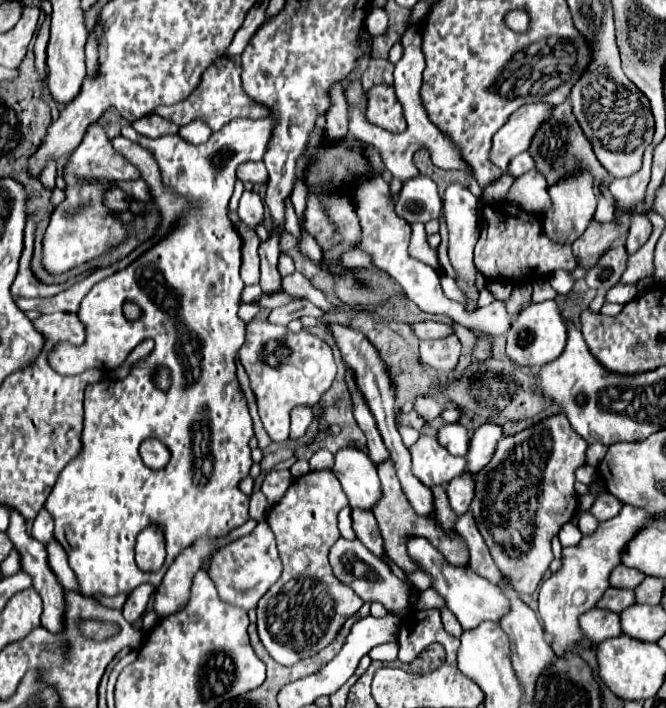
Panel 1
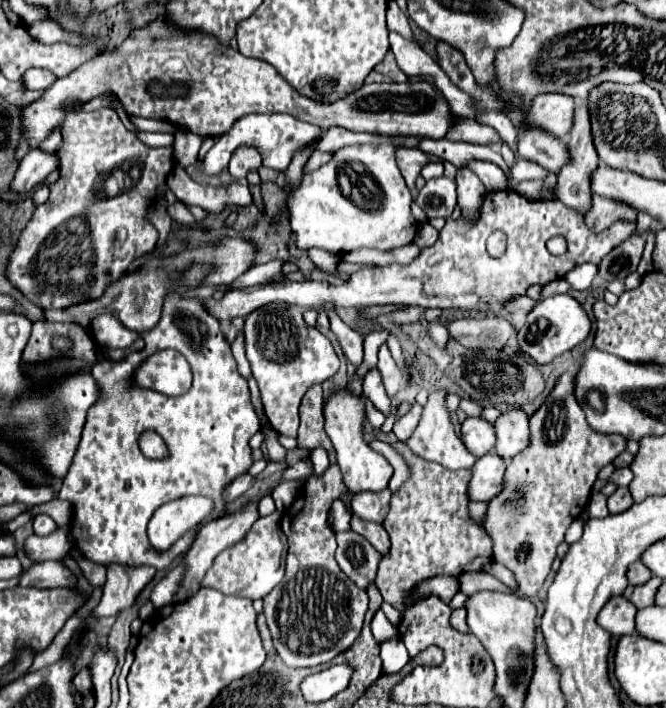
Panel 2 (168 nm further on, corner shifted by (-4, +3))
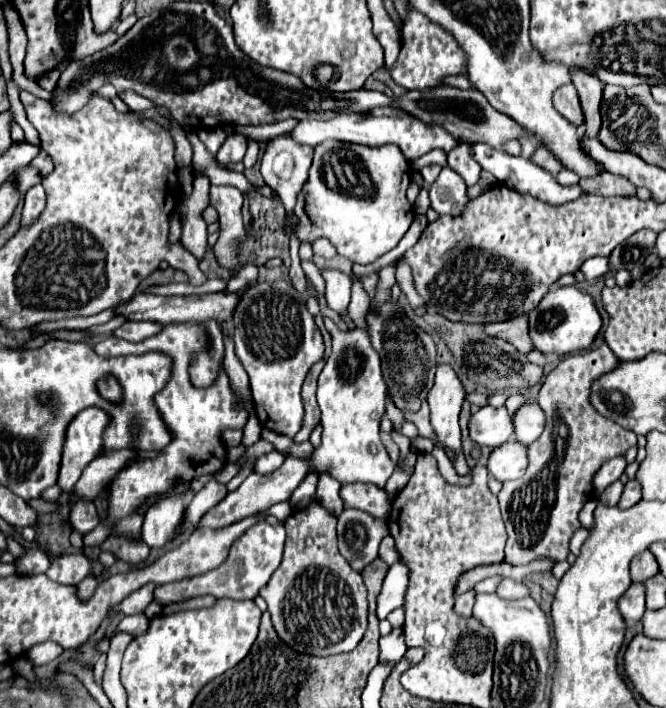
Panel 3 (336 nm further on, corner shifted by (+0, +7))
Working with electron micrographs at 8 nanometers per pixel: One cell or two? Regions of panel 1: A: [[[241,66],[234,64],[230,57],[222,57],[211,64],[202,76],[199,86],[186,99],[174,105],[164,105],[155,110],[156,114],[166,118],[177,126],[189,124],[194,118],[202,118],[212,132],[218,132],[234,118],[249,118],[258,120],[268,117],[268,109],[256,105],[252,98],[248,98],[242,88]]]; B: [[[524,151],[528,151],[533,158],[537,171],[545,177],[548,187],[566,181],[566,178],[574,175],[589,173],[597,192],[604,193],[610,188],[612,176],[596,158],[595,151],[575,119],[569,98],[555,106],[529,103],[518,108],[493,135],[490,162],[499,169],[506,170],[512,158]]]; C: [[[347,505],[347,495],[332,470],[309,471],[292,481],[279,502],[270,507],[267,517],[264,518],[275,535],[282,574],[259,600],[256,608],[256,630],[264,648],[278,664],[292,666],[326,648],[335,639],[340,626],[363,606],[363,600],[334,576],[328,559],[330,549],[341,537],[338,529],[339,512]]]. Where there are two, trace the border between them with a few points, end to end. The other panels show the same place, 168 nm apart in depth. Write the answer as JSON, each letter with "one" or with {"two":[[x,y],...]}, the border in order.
{"A":"one","B":{"two":[[551,105],[547,117],[531,136],[530,144],[527,147],[528,150]]},"C":"one"}

